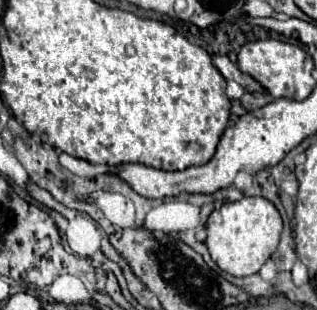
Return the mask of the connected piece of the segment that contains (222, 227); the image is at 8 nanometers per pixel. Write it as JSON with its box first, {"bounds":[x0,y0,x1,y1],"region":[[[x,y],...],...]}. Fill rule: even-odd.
{"bounds":[205,197,283,277],"region":[[[243,197],[235,203],[223,203],[221,209],[213,211],[207,219],[207,239],[205,245],[211,259],[227,273],[235,277],[253,275],[261,265],[275,253],[279,235],[283,229],[281,215],[277,207],[265,197]]]}

